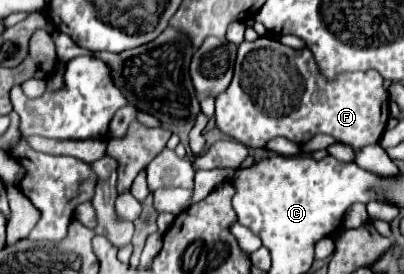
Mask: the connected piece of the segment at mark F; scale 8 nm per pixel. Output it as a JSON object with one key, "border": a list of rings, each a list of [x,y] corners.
{"border":[[[262,36],[254,42],[242,42],[238,46],[238,58],[234,66],[234,78],[228,86],[226,92],[216,96],[216,112],[214,112],[214,122],[220,132],[226,136],[240,140],[242,144],[250,148],[262,148],[268,140],[282,136],[288,138],[290,142],[304,144],[308,142],[314,134],[330,134],[338,142],[348,144],[352,148],[362,148],[368,144],[376,144],[382,138],[382,132],[386,130],[388,122],[388,92],[382,86],[380,74],[376,70],[366,70],[366,72],[348,72],[340,74],[334,80],[328,80],[314,56],[304,48],[304,50],[294,50],[284,44],[280,44],[276,38]]]}

